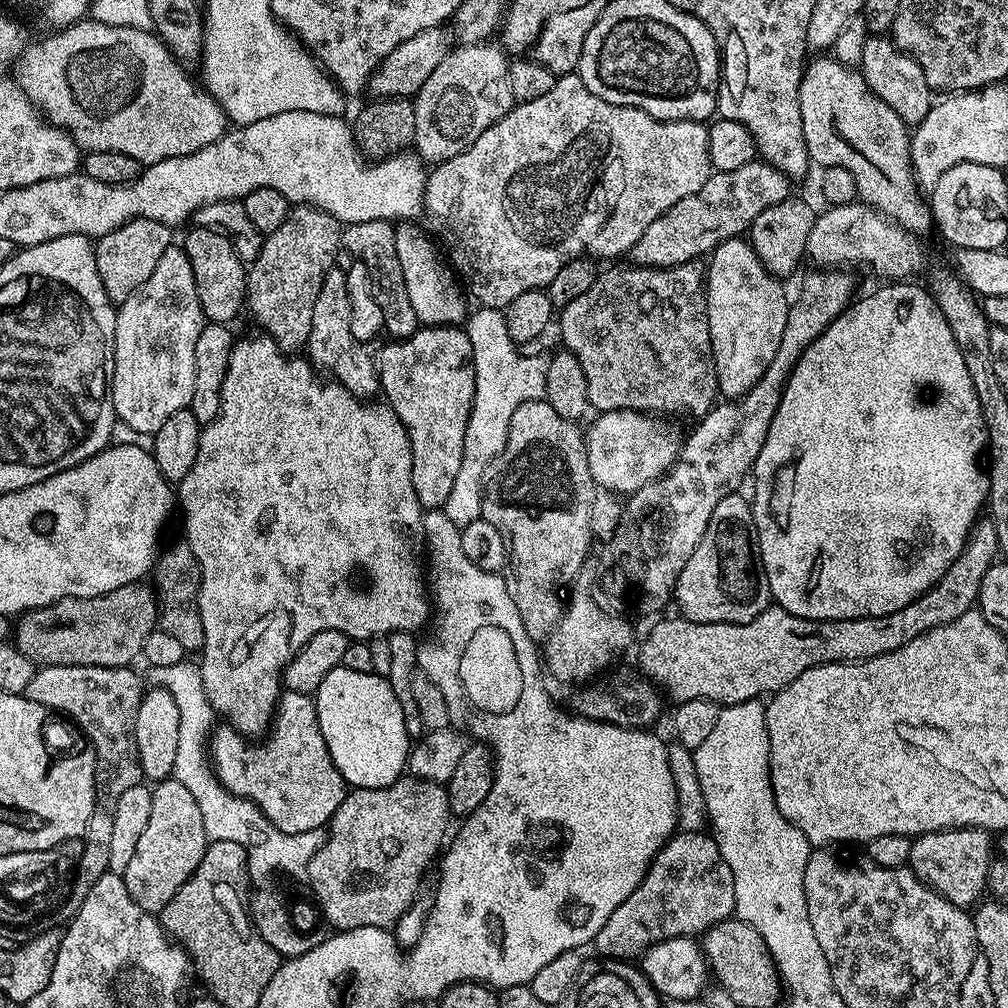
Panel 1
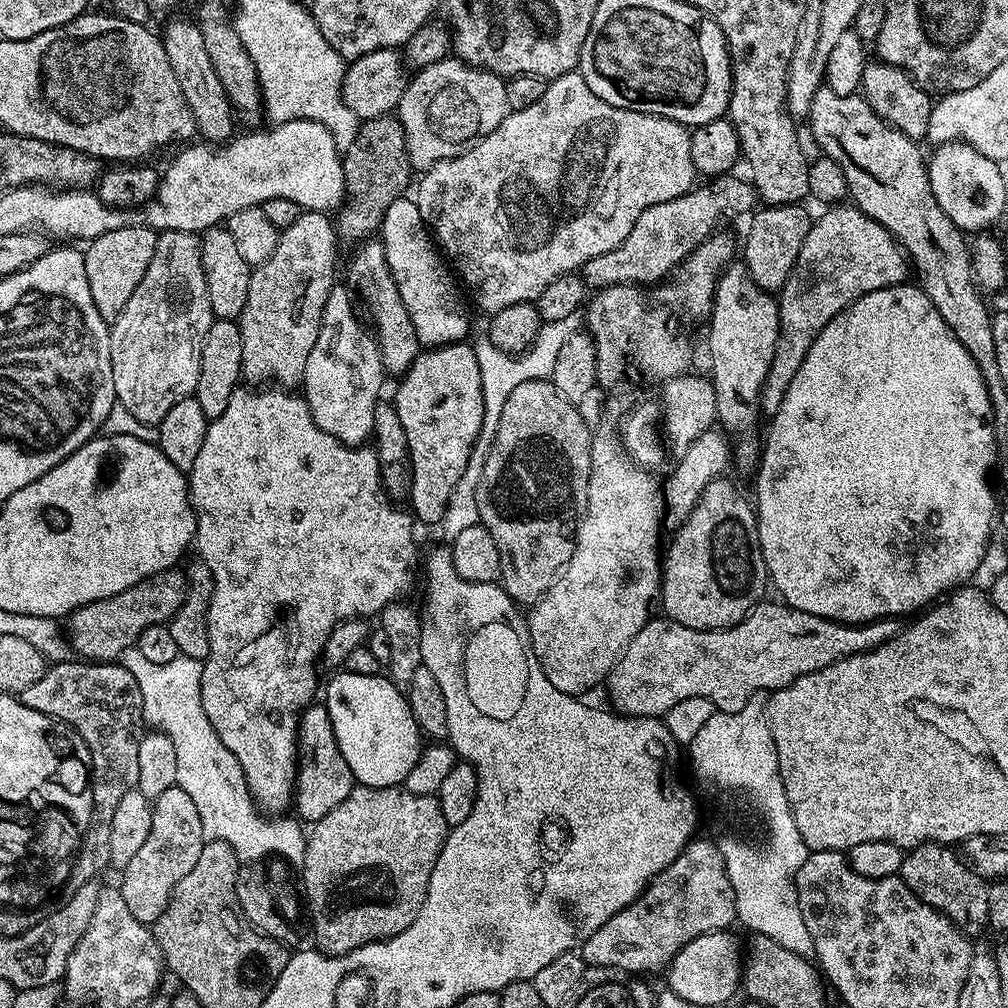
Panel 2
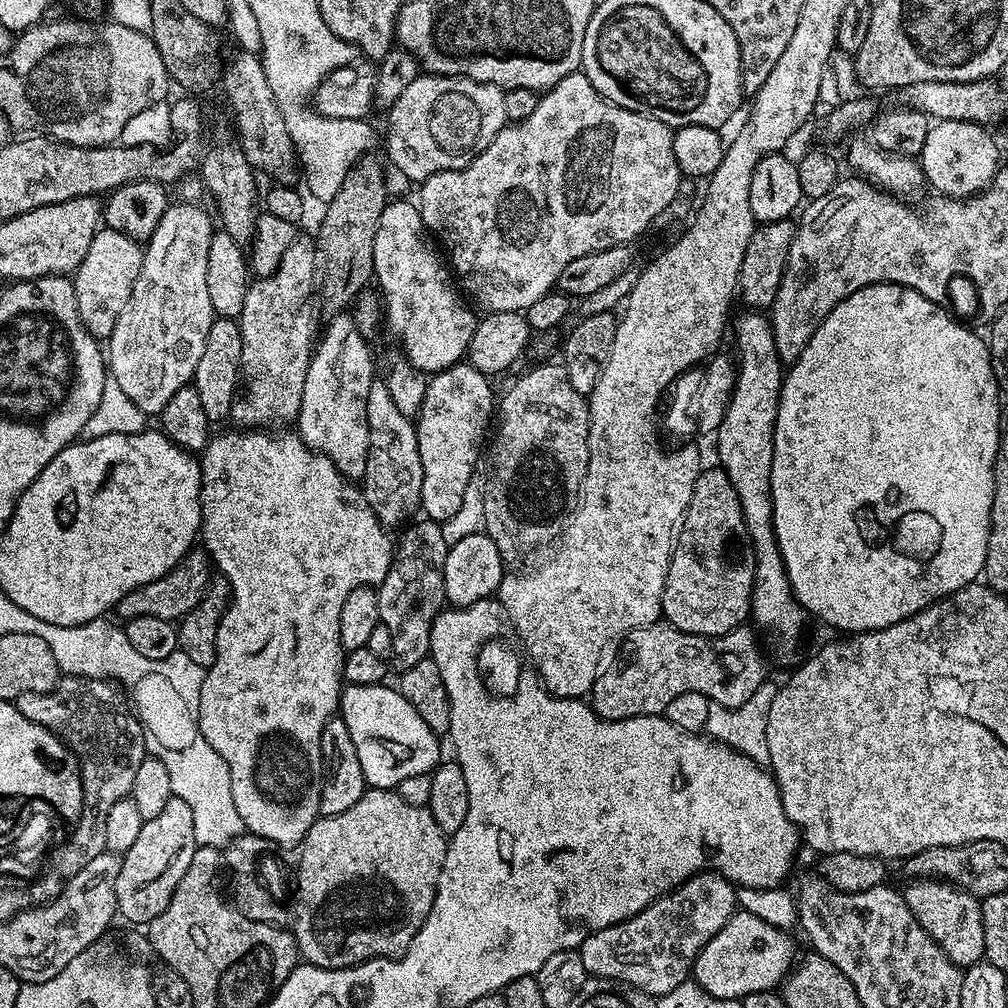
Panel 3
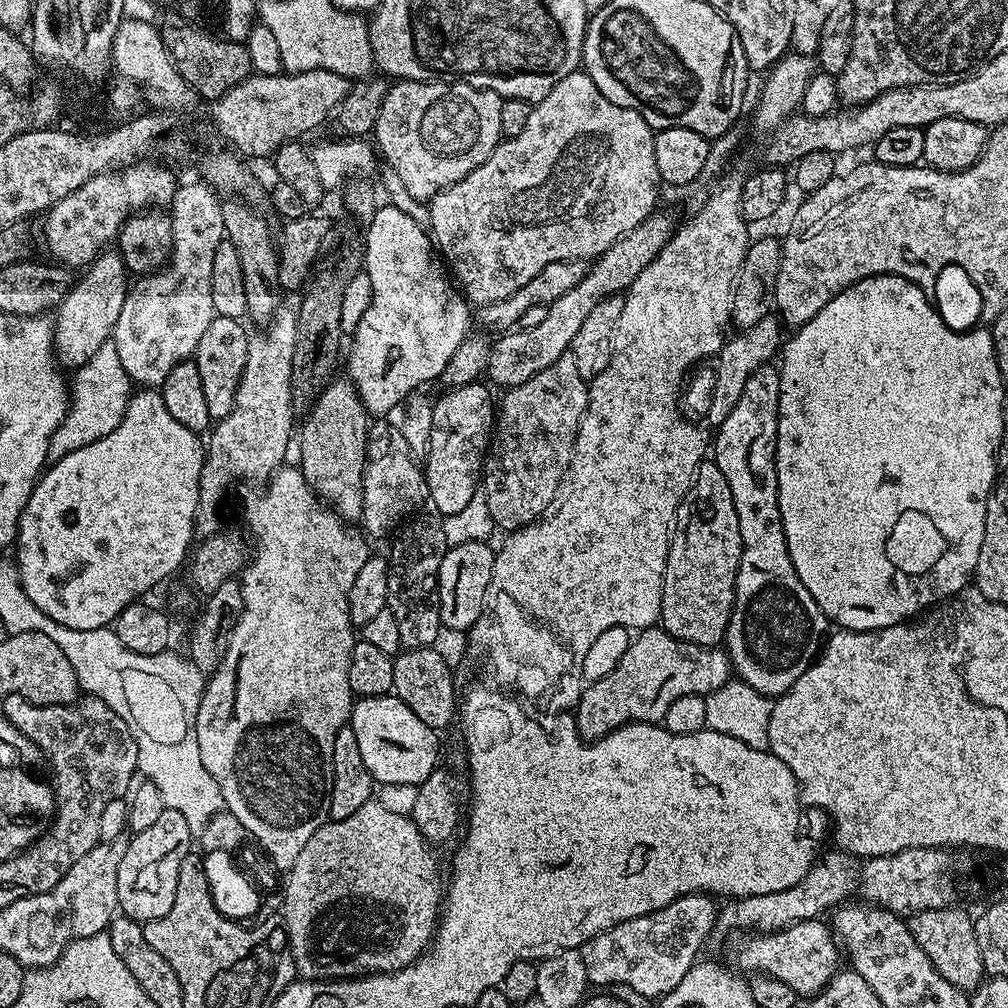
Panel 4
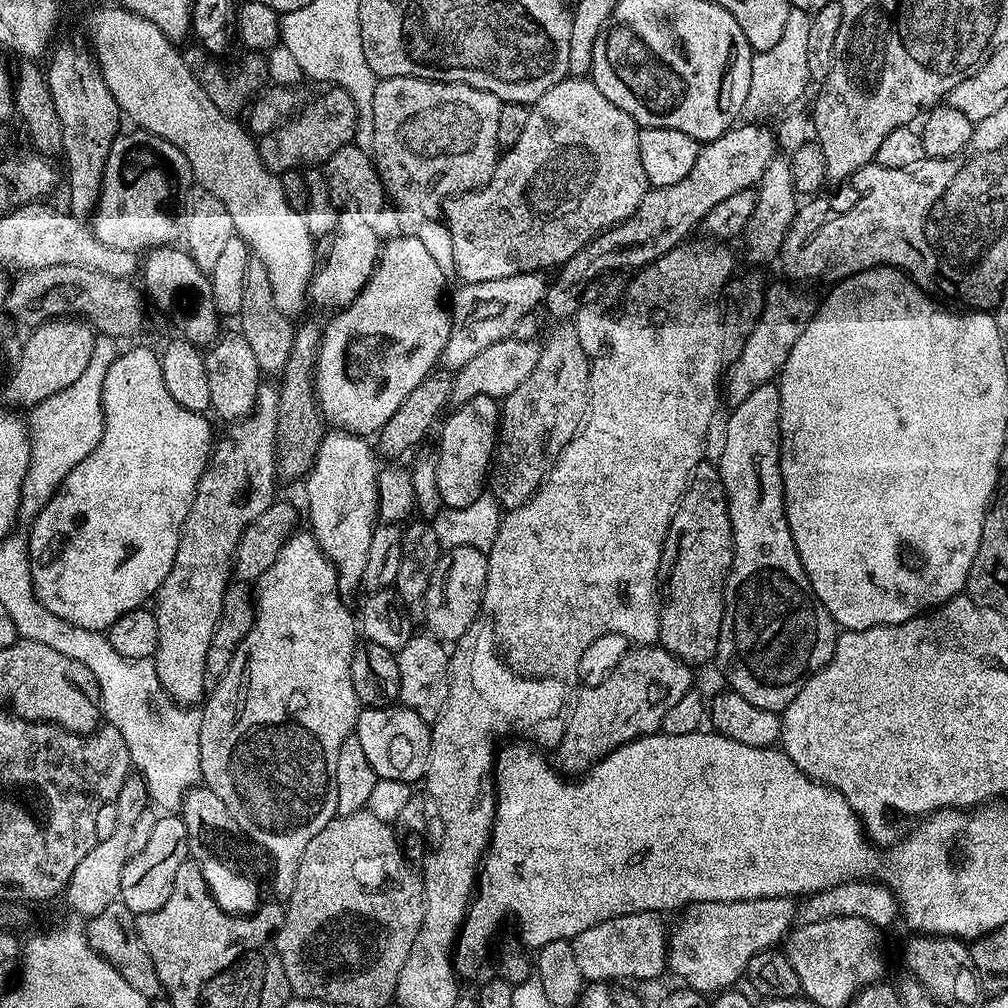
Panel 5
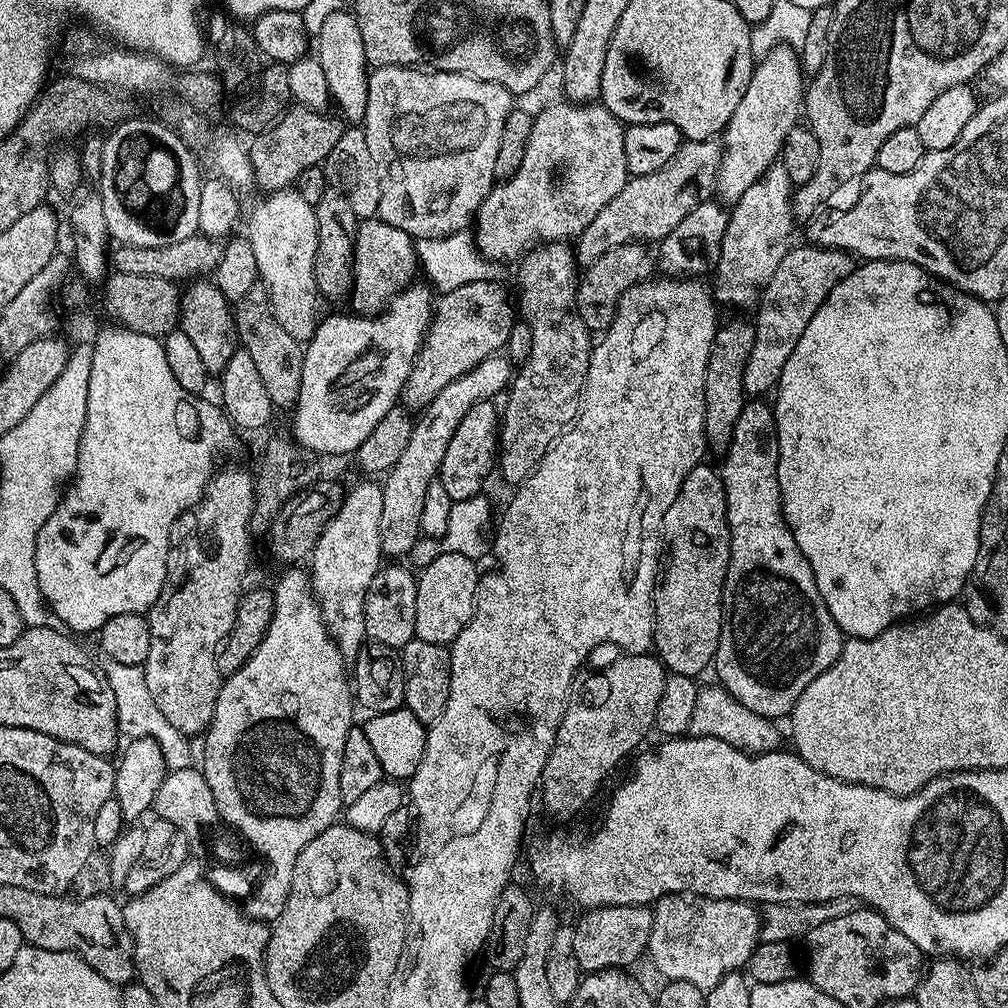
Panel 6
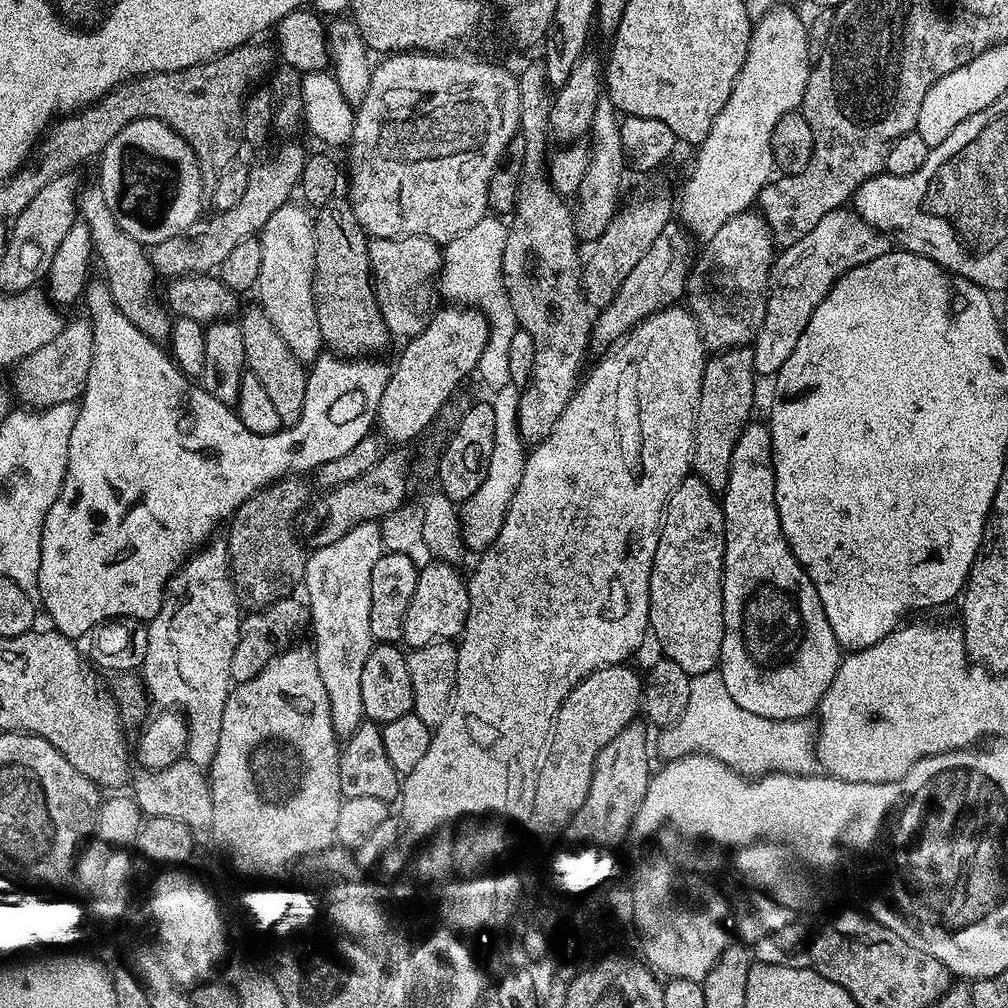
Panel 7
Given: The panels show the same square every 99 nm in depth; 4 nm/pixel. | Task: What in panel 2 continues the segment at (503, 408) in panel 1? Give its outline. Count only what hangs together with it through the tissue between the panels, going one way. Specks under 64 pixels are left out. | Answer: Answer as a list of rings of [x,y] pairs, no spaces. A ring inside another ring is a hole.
[[[583,311],[570,314],[567,318],[561,318],[559,322],[541,323],[538,338],[527,352],[522,352],[518,356],[511,356],[498,350],[498,346],[494,346],[487,335],[480,334],[480,337],[474,340],[476,357],[478,358],[478,374],[482,374],[484,417],[482,418],[480,436],[470,454],[470,462],[466,462],[466,471],[462,473],[462,478],[458,478],[458,486],[454,486],[454,494],[450,494],[450,506],[446,506],[446,514],[442,521],[445,537],[457,536],[462,534],[462,530],[480,523],[478,498],[476,497],[478,482],[482,478],[482,466],[486,462],[486,454],[490,450],[492,439],[498,430],[498,420],[502,418],[502,406],[506,406],[506,398],[510,398],[510,393],[517,386],[522,386],[522,382],[549,379],[554,370],[554,362],[558,362],[558,350],[562,350],[562,345],[570,339],[570,334],[581,331],[585,324],[586,316]]]

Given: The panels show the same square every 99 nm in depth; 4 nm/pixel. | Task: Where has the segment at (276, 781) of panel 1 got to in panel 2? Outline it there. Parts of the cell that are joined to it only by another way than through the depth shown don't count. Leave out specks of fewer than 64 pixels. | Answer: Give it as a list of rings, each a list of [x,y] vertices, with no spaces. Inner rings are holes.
[[[313,702],[300,715],[294,793],[294,812],[297,812],[295,815],[301,821],[308,820],[307,822],[326,818],[326,814],[330,814],[330,810],[334,810],[334,806],[338,806],[338,802],[344,801],[346,794],[350,794],[352,787],[352,771],[350,766],[346,766],[346,758],[342,758],[342,750],[338,750],[338,738],[334,738],[334,726],[330,726],[328,705]]]

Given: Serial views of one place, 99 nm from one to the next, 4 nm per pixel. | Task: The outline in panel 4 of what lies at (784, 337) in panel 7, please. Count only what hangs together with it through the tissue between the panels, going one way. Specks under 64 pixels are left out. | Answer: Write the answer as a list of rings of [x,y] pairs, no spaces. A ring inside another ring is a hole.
[[[769,314],[766,318],[762,318],[762,322],[754,322],[754,326],[737,331],[735,333],[737,336],[733,340],[732,337],[725,339],[723,348],[720,349],[714,360],[716,377],[712,380],[712,397],[708,400],[708,420],[712,423],[712,426],[719,426],[722,422],[726,422],[730,410],[734,410],[734,406],[738,406],[738,398],[742,398],[742,389],[746,387],[746,378],[750,378],[750,374],[754,374],[754,370],[758,370],[763,364],[777,359],[782,348],[780,328],[782,329],[782,321],[779,315]]]

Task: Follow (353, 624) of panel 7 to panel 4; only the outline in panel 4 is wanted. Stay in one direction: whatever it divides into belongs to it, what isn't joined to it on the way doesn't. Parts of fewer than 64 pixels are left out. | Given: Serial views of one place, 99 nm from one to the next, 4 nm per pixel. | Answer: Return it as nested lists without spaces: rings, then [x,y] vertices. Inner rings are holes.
[[[347,378],[333,379],[321,388],[316,403],[307,409],[308,417],[298,428],[300,461],[298,467],[306,482],[327,507],[345,522],[356,522],[363,514],[363,474],[368,446],[370,413],[364,409],[356,385]]]

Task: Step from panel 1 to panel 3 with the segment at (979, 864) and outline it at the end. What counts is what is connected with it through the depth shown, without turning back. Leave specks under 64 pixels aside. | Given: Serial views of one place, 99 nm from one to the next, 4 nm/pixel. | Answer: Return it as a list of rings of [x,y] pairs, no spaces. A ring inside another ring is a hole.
[[[912,878],[902,888],[910,914],[918,918],[922,930],[938,942],[938,946],[961,970],[984,960],[984,931],[982,930],[981,901],[966,890],[955,888],[944,880]]]

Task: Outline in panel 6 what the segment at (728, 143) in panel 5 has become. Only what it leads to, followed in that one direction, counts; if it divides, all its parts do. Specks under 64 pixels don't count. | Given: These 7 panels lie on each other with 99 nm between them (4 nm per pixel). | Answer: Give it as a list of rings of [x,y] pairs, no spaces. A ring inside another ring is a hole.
[[[719,139],[684,140],[678,154],[654,174],[632,176],[622,190],[594,214],[594,222],[586,226],[574,240],[577,265],[587,266],[599,256],[623,244],[659,242],[694,210],[715,193],[716,175],[720,169],[722,144]]]

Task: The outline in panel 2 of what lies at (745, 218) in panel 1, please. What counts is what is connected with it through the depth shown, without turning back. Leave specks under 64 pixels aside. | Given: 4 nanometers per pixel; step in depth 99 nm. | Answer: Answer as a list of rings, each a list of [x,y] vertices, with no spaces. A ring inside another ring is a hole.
[[[736,174],[715,177],[709,188],[693,187],[691,192],[682,194],[678,198],[670,198],[670,202],[658,202],[650,206],[650,210],[642,210],[638,222],[634,222],[630,234],[618,242],[614,250],[606,250],[606,254],[598,254],[598,258],[590,258],[582,269],[584,283],[589,289],[599,290],[618,286],[619,284],[635,284],[637,286],[652,286],[655,280],[660,280],[664,275],[680,267],[680,263],[695,250],[702,242],[706,242],[717,231],[716,228],[723,220],[731,216],[740,216],[743,212],[753,211],[752,203],[757,203],[758,197],[755,188],[747,179],[739,180]]]

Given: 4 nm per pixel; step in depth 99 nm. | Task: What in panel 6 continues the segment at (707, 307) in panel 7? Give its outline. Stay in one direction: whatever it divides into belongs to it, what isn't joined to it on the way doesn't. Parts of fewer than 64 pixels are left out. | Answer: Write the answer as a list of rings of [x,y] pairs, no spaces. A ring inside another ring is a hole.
[[[777,162],[731,205],[728,213],[726,234],[722,238],[720,257],[714,269],[714,299],[717,305],[729,304],[732,308],[755,309],[760,302],[760,293],[774,278],[778,262],[786,258],[792,240],[792,193],[794,185],[786,174],[783,163]]]

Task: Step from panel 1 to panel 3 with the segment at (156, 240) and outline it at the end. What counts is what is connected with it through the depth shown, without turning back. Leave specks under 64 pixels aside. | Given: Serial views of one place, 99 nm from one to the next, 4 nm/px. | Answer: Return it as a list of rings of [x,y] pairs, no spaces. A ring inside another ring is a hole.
[[[101,227],[94,234],[94,242],[90,242],[86,258],[82,258],[71,277],[76,291],[78,314],[91,336],[107,338],[112,335],[114,326],[118,326],[118,318],[130,299],[130,290],[134,290],[134,281],[138,279],[143,261],[144,248],[141,241],[106,227]]]

